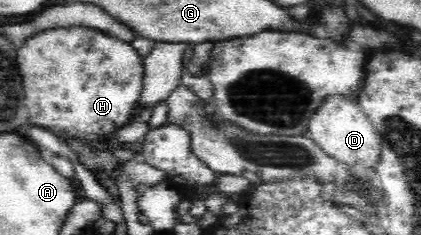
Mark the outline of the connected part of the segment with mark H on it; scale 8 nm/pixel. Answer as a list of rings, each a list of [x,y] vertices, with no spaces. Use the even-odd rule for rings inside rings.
[[[83,26],[47,30],[37,34],[35,38],[29,38],[27,42],[24,41],[19,47],[17,64],[22,84],[25,82],[25,104],[31,116],[31,124],[51,128],[53,132],[55,128],[57,132],[67,128],[95,130],[95,136],[108,137],[125,127],[137,111],[142,98],[144,58],[138,49],[133,48],[132,43]]]

